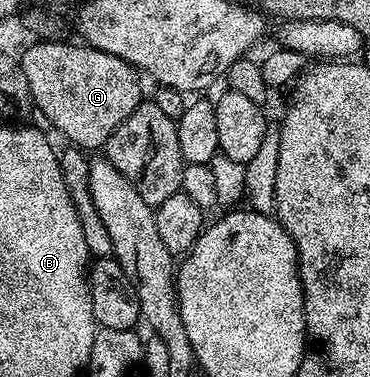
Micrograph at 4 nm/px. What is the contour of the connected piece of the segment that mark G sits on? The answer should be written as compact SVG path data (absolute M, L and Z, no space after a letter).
M39 40L31 43L19 55L22 64L22 72L26 72L26 80L30 84L30 96L32 105L37 111L44 113L44 118L60 134L68 137L71 145L80 147L85 152L99 151L108 138L134 112L134 108L142 101L140 95L140 78L135 66L131 66L126 60L114 56L110 52L95 50L93 46L79 44L75 46L71 40L62 42L42 42Z

